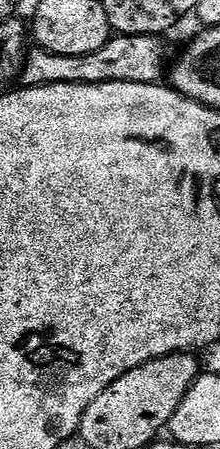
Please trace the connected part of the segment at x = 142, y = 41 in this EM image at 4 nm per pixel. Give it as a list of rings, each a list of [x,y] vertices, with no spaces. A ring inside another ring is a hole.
[[[121,35],[111,36],[100,51],[92,55],[56,55],[46,49],[31,48],[26,54],[26,62],[20,78],[23,86],[32,85],[99,85],[115,81],[116,83],[144,83],[153,85],[163,76],[166,61],[166,49],[162,46],[161,36]]]

